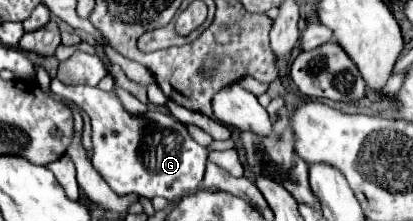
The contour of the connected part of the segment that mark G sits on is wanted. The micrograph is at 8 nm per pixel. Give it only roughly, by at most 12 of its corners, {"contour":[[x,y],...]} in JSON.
{"contour":[[65,85],[93,125],[91,163],[117,195],[173,201],[207,149],[173,115],[133,117],[113,91]]}

